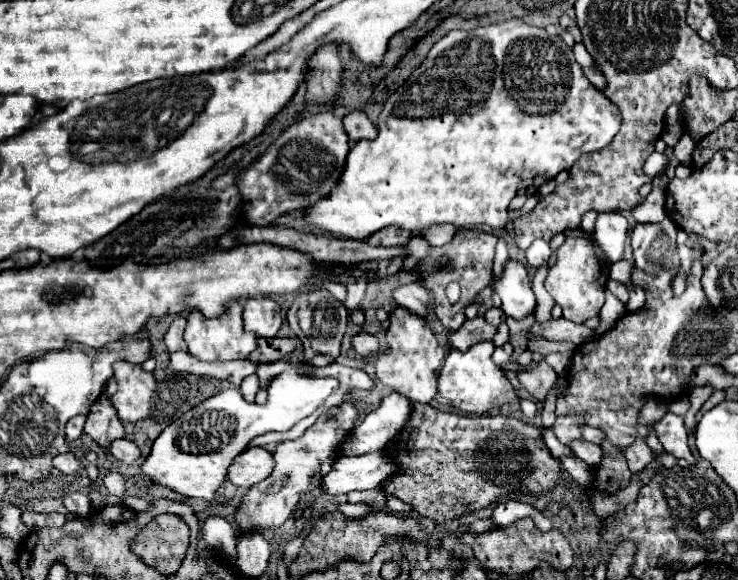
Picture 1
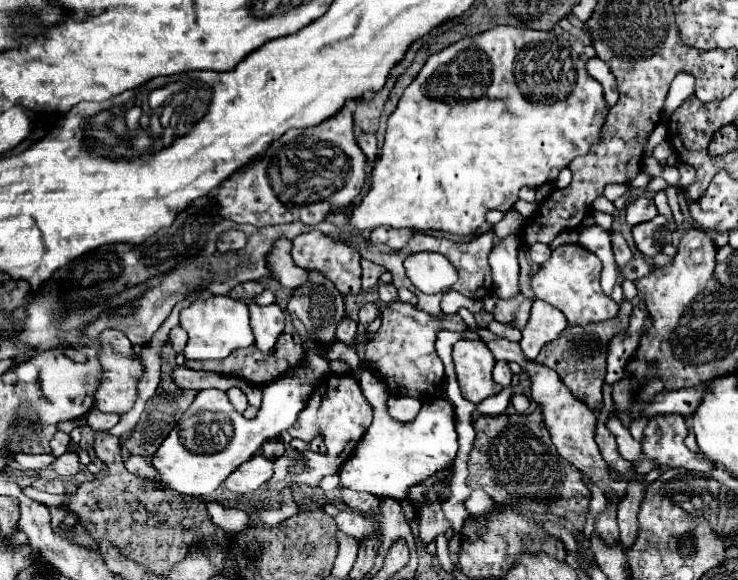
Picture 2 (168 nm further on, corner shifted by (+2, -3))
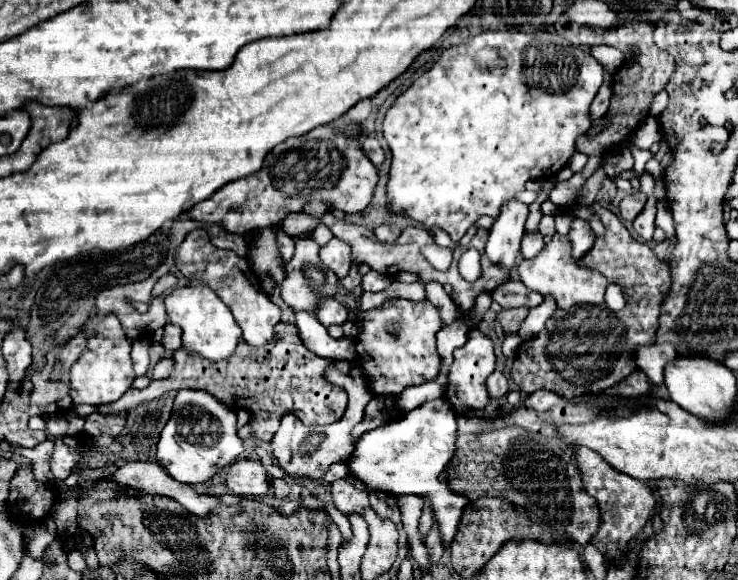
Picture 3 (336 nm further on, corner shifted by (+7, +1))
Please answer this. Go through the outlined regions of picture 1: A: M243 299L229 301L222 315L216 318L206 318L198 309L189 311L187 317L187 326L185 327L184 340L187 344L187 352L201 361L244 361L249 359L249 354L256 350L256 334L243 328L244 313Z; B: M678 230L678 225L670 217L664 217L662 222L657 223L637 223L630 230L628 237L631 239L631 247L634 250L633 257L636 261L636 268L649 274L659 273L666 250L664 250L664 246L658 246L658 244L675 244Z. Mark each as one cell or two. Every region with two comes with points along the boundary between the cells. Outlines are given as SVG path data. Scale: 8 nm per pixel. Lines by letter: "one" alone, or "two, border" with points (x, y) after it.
A: one
B: one

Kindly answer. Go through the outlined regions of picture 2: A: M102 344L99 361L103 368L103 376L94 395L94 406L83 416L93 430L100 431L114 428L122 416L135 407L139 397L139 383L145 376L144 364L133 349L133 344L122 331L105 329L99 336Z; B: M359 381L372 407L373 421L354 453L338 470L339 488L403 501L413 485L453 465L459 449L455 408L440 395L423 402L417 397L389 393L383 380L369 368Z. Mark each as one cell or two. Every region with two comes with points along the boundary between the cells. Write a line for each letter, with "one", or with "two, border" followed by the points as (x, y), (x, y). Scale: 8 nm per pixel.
A: two, border (94, 406), (103, 412), (113, 412), (121, 416)
B: two, border (390, 393), (386, 398), (385, 408), (400, 423), (409, 423), (417, 414), (423, 402)

